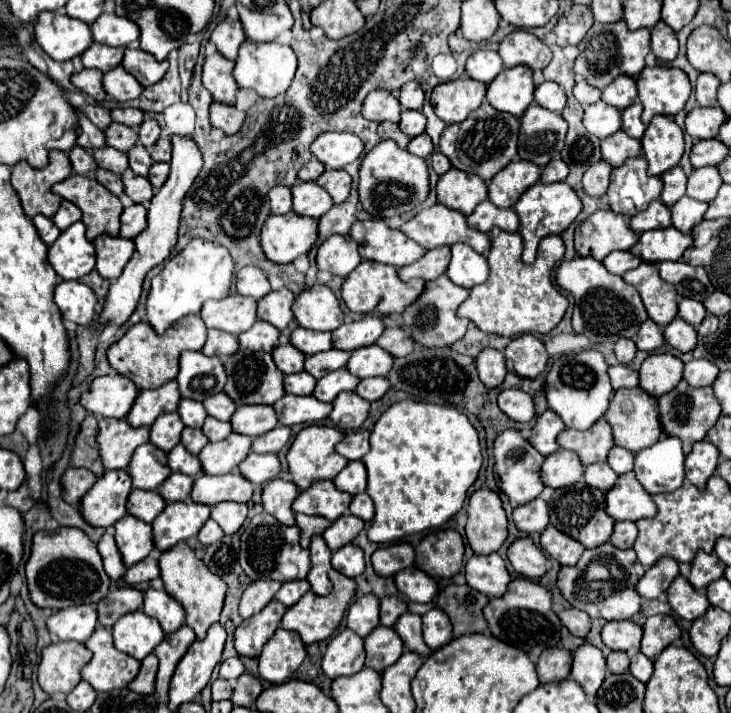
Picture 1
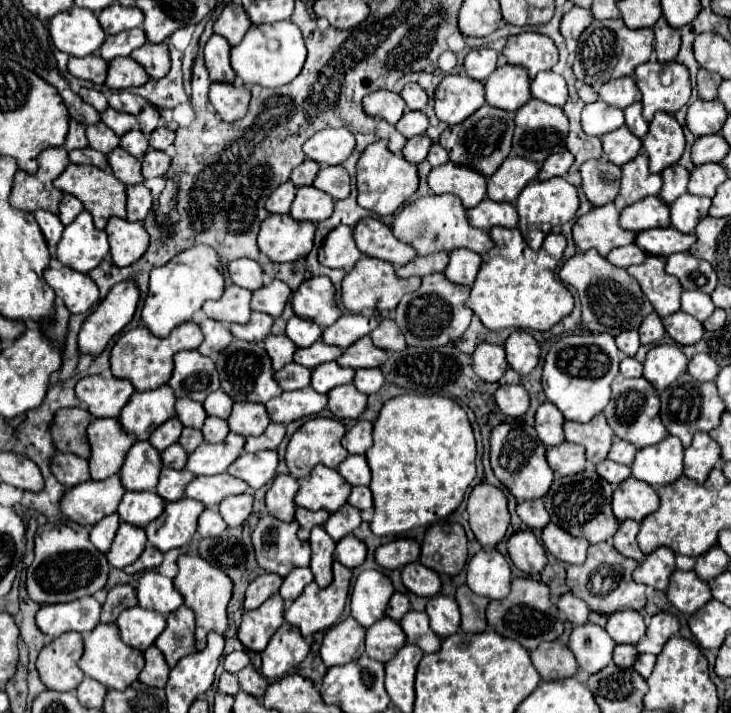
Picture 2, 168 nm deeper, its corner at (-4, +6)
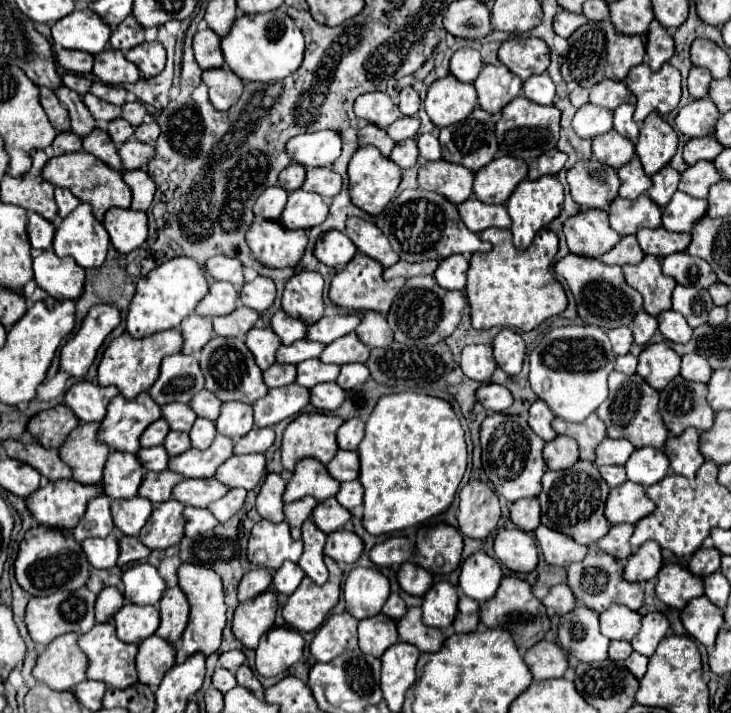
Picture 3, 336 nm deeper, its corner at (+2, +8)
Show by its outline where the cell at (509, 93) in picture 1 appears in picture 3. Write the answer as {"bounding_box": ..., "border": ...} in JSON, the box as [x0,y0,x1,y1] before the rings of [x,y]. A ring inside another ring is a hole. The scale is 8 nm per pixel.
{"bounding_box":[474,64,522,114],"border":[[[488,64],[478,74],[478,80],[474,80],[474,88],[478,92],[480,108],[490,114],[498,114],[510,100],[520,96],[522,80],[504,64]]]}

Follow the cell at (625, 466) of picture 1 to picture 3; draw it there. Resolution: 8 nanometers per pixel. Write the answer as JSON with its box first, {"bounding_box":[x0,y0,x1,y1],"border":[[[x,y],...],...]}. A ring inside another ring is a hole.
{"bounding_box":[596,438,636,466],"border":[[[606,438],[596,448],[596,466],[608,466],[608,464],[624,466],[634,450],[636,448],[626,438],[616,438],[616,440]]]}

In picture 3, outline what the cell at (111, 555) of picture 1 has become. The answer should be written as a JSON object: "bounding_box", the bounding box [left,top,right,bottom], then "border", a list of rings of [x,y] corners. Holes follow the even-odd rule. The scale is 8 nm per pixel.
{"bounding_box":[74,496,114,540],"border":[[[96,496],[88,502],[86,514],[74,528],[74,538],[86,540],[86,538],[104,538],[112,532],[114,522],[110,516],[110,500],[106,496]]]}

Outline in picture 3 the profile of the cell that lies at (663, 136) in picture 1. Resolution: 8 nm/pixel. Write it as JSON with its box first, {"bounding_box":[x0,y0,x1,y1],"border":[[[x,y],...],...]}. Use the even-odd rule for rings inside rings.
{"bounding_box":[636,112,678,176],"border":[[[652,112],[640,126],[640,136],[636,142],[636,156],[640,158],[644,172],[648,176],[656,174],[660,168],[664,168],[672,156],[676,154],[678,136],[674,128],[664,122],[658,112]]]}

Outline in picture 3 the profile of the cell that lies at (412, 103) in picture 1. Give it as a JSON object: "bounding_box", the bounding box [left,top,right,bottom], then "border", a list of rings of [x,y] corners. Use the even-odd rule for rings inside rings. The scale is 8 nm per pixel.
{"bounding_box":[398,86,420,116],"border":[[[406,86],[398,96],[398,108],[404,116],[416,116],[420,108],[420,96],[412,86]]]}

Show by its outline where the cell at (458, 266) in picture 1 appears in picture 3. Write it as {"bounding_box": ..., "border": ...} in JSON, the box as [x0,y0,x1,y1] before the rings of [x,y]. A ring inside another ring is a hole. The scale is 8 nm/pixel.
{"bounding_box":[434,254,468,290],"border":[[[454,254],[438,264],[434,278],[446,290],[464,290],[466,272],[468,272],[468,258],[464,258],[462,254]]]}

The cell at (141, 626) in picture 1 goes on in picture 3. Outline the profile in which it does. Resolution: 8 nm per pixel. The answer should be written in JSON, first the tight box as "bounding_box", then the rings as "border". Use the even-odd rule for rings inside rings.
{"bounding_box":[114,604,160,644],"border":[[[124,604],[120,612],[114,616],[118,638],[122,642],[132,642],[132,644],[140,644],[144,638],[154,634],[158,624],[160,624],[160,616],[156,606]]]}

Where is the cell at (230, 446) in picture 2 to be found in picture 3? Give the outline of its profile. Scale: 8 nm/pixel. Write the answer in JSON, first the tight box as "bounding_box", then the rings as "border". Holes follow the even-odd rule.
{"bounding_box":[168,436,234,474],"border":[[[216,436],[212,446],[208,450],[196,450],[190,448],[180,456],[174,456],[168,460],[168,470],[178,474],[214,474],[218,466],[232,456],[230,448],[234,448],[234,442],[226,436]]]}

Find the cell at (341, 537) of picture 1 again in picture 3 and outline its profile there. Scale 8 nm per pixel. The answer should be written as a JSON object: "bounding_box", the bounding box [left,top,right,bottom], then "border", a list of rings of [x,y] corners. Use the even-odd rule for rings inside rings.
{"bounding_box":[312,498,350,532],"border":[[[336,498],[324,500],[320,502],[314,510],[312,510],[312,520],[314,524],[322,530],[322,532],[334,532],[344,528],[344,524],[350,520],[350,512],[346,508],[342,508]]]}

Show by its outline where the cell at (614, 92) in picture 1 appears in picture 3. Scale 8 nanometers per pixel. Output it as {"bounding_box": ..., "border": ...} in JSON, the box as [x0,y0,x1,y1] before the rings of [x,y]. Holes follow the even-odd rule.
{"bounding_box":[590,80,634,110],"border":[[[602,80],[602,84],[598,84],[590,90],[590,102],[596,106],[614,110],[624,102],[634,104],[634,94],[624,86],[624,82]]]}

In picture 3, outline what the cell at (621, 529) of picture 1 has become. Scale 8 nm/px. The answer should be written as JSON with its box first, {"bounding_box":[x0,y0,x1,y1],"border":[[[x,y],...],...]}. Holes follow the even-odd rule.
{"bounding_box":[596,524,634,560],"border":[[[630,524],[612,526],[610,532],[608,532],[604,538],[600,538],[596,544],[598,544],[598,548],[600,548],[602,552],[606,552],[606,554],[610,554],[610,556],[616,556],[618,560],[626,560],[626,558],[632,554],[630,544],[628,544],[628,540],[630,540],[630,536],[632,536],[632,530],[634,530],[634,528],[632,528]]]}

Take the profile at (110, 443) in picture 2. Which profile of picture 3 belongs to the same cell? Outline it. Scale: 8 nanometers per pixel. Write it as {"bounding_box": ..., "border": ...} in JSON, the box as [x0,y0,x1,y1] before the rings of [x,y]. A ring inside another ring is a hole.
{"bounding_box":[58,422,110,486],"border":[[[80,422],[66,438],[66,442],[58,448],[58,454],[62,462],[66,462],[72,470],[72,480],[94,486],[100,484],[102,472],[104,472],[104,462],[110,452],[106,444],[100,444],[96,440],[100,424],[86,424]]]}

